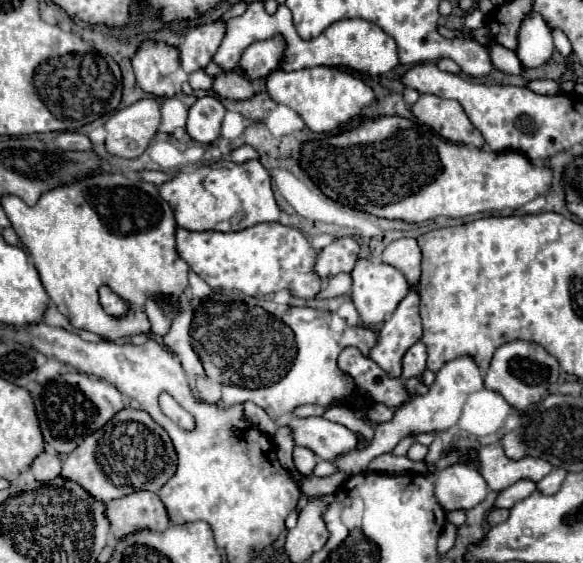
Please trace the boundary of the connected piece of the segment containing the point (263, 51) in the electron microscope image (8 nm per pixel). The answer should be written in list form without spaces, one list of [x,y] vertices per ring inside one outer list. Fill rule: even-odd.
[[[273,35],[271,39],[253,43],[245,49],[239,67],[247,73],[251,81],[257,81],[261,77],[267,77],[273,69],[279,67],[283,53],[285,53],[285,39],[281,35]]]

